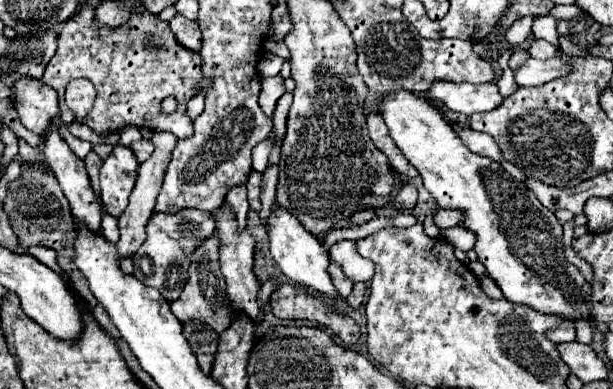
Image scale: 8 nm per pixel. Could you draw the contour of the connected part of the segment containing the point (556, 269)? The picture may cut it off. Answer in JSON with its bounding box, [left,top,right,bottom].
[377,88,591,320]

